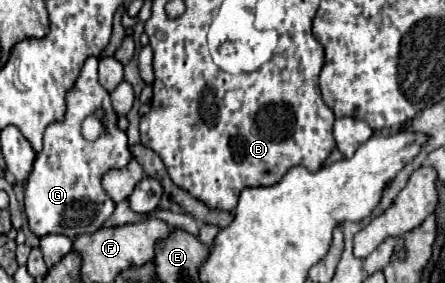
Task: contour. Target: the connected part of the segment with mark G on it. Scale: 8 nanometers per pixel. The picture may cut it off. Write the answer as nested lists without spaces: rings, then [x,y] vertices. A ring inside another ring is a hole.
[[[94,57],[86,59],[74,89],[68,91],[66,101],[68,101],[66,117],[60,123],[48,125],[48,129],[44,133],[44,149],[38,153],[38,157],[34,161],[34,169],[32,169],[26,185],[24,185],[24,209],[26,209],[28,225],[30,225],[30,231],[38,237],[44,237],[48,233],[62,233],[70,239],[76,239],[82,233],[92,233],[92,231],[100,229],[104,225],[104,221],[114,211],[114,201],[102,189],[102,183],[100,183],[102,175],[112,167],[124,167],[132,159],[132,155],[128,151],[126,133],[116,127],[118,115],[114,113],[114,109],[110,105],[110,95],[98,83],[98,59],[94,59]],[[96,109],[104,109],[104,119],[102,119],[104,131],[96,141],[86,141],[84,135],[82,135],[82,121],[88,115],[94,115]]]

